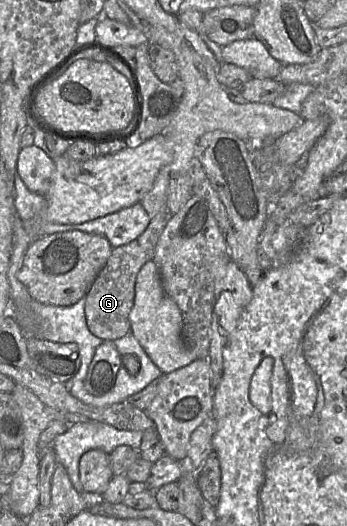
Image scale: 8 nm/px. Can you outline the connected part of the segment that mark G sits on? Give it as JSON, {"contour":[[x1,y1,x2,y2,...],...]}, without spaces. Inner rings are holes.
{"contour":[[169,212,155,215,139,238,129,244,113,248,105,266,83,298,88,328,103,341,115,341,131,331,129,314,134,305,137,275,145,263,153,260,156,245,170,216]]}

